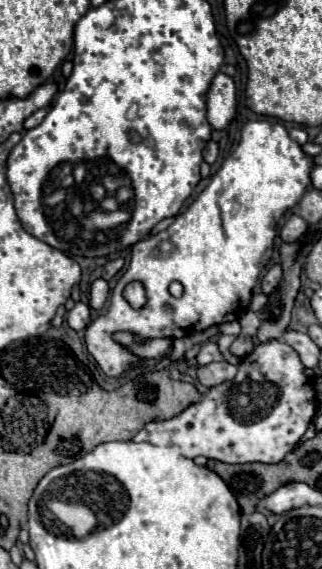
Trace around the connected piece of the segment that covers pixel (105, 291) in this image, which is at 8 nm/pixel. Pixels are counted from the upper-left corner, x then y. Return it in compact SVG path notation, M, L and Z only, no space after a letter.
M105 279L93 281L89 305L91 305L93 309L101 309L101 307L105 305L105 301L107 301L107 295L109 295L109 285L107 285L107 281L105 281Z

